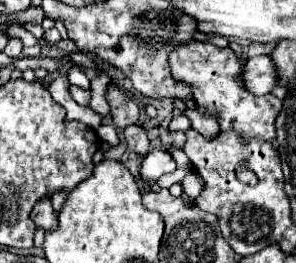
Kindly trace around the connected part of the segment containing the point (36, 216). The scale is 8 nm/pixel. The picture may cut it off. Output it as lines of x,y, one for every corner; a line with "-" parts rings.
43,199
43,201
39,201
39,205
35,205
35,209
31,211
31,221
37,225
37,227
41,227
41,229
45,229
45,231
51,231
51,229
57,229
57,215
55,215
55,211
53,211
53,207
51,207
51,201
47,201
47,199

